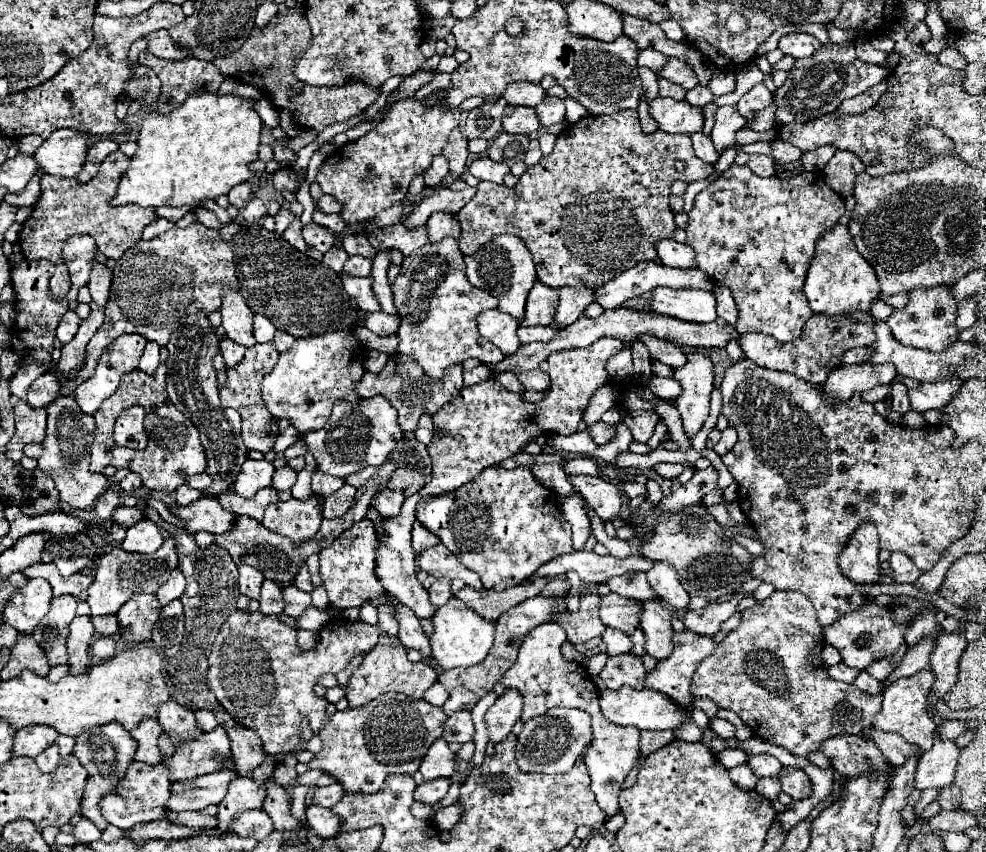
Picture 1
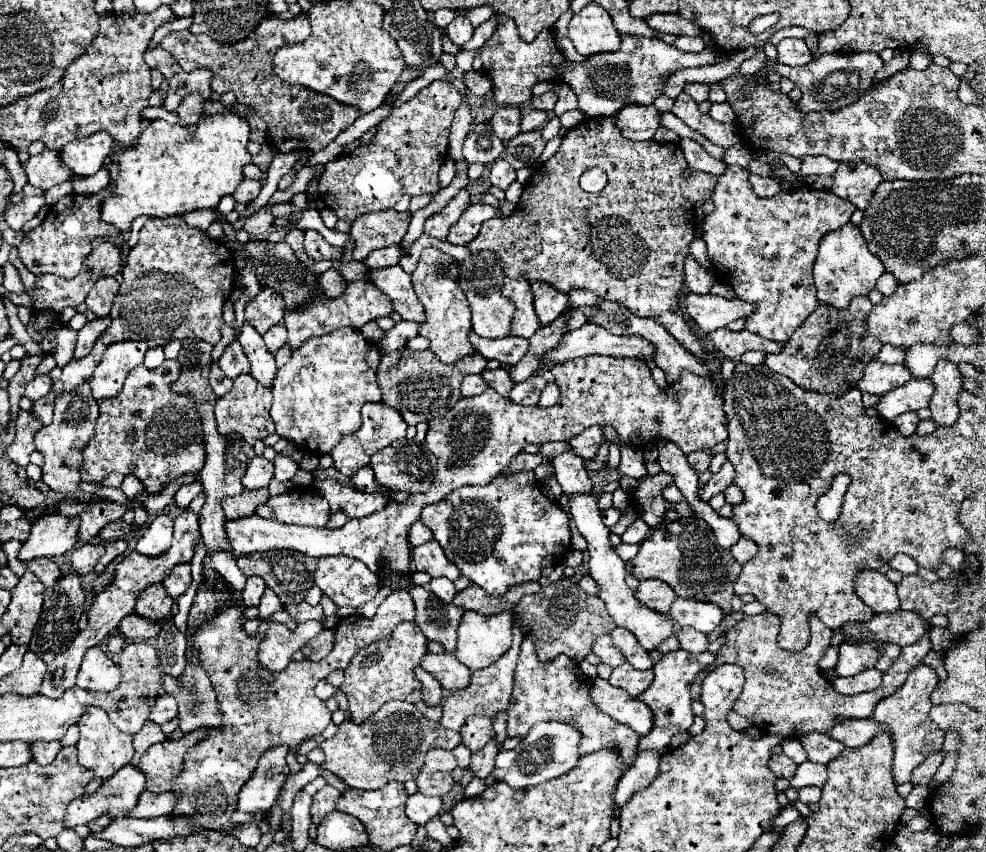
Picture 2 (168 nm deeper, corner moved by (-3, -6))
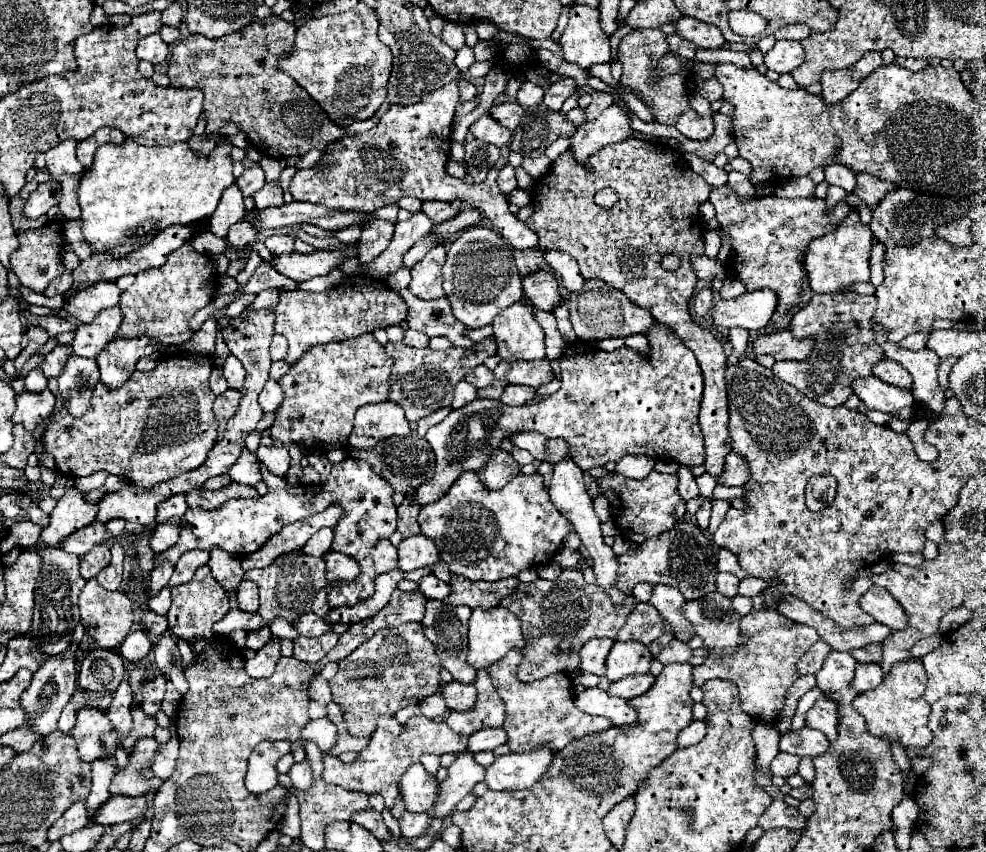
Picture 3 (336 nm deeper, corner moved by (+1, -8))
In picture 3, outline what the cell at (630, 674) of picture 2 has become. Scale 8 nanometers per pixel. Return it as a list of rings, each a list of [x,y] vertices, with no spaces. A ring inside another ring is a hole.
[[[646,674],[646,676],[628,676],[628,680],[620,680],[616,684],[610,684],[608,694],[630,700],[636,698],[640,694],[644,694],[646,690],[650,690],[654,684],[654,676]]]

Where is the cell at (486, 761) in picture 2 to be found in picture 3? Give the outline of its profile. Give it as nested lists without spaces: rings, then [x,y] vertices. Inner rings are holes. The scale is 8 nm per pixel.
[[[458,754],[448,768],[446,780],[440,784],[438,800],[434,804],[434,818],[446,818],[454,812],[454,806],[484,780],[484,772],[486,770],[472,760],[472,754]]]

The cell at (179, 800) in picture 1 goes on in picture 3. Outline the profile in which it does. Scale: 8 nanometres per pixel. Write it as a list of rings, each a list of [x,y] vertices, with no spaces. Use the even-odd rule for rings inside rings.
[[[110,796],[98,810],[92,812],[92,820],[96,824],[120,824],[134,820],[142,816],[148,810],[146,798],[144,796]]]

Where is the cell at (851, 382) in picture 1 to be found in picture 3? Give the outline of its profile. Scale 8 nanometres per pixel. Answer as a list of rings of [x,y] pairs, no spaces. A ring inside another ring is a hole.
[[[880,360],[874,364],[872,374],[884,380],[886,384],[892,384],[896,388],[912,388],[912,376],[908,376],[906,368],[902,364],[896,364],[894,360]]]

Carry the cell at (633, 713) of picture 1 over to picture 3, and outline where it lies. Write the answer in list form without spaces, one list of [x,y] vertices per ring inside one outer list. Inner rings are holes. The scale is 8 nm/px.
[[[586,688],[574,698],[578,710],[586,714],[596,714],[608,718],[614,726],[628,726],[636,722],[636,710],[632,710],[624,700],[608,696],[600,688]]]

